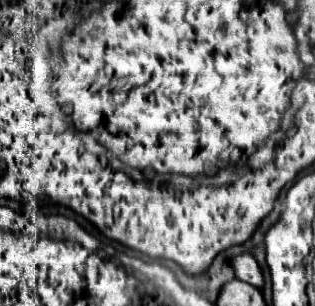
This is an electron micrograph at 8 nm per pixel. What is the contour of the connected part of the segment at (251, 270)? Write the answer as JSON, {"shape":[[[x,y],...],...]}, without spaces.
{"shape":[[[244,252],[244,254],[238,254],[234,260],[232,260],[232,266],[234,266],[234,272],[236,272],[236,278],[238,280],[244,280],[256,288],[262,288],[264,280],[262,280],[262,272],[256,264],[256,260],[252,258],[252,254]]]}

